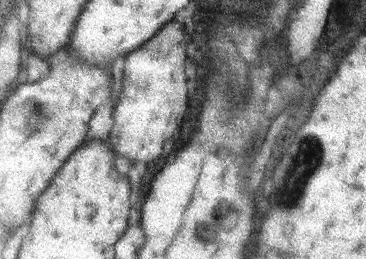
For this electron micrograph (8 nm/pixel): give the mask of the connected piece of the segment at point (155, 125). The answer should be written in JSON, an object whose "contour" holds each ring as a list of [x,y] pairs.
{"contour":[[[174,18],[160,30],[156,38],[152,38],[152,42],[146,42],[140,50],[134,50],[126,56],[126,84],[120,96],[120,104],[114,112],[116,126],[108,142],[128,162],[132,160],[138,166],[144,166],[158,160],[164,154],[164,142],[170,140],[184,122],[184,114],[190,104],[186,84],[188,40],[188,28]]]}

